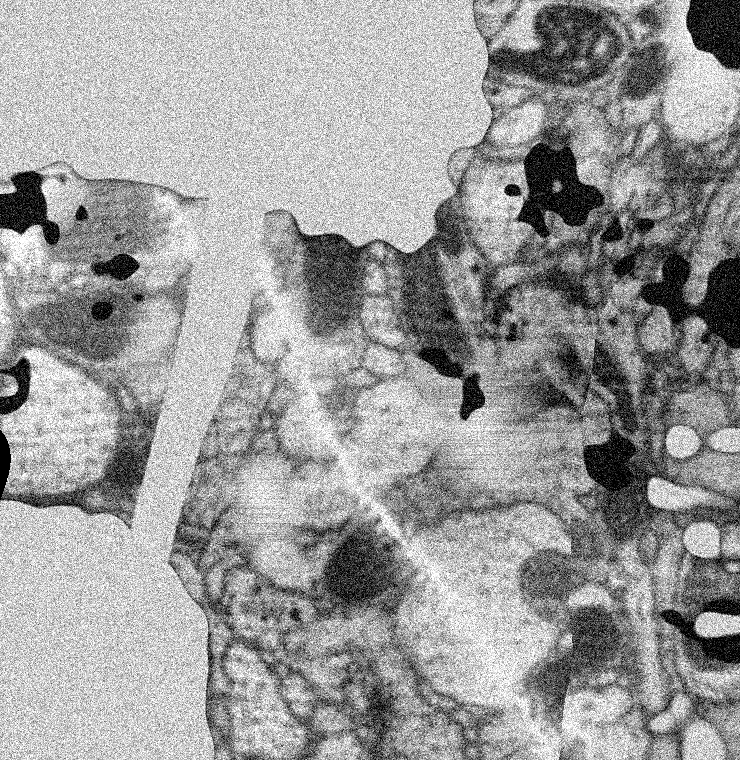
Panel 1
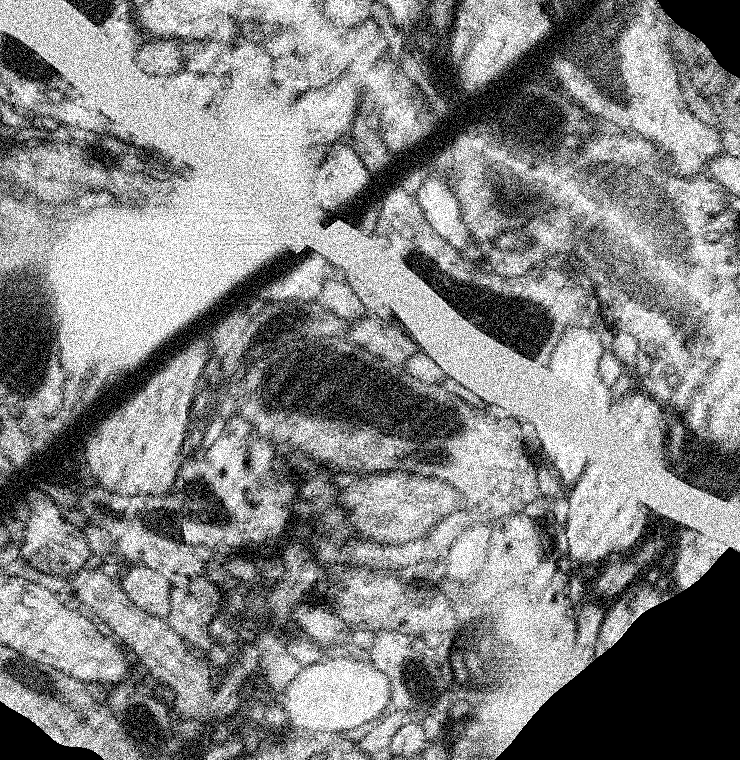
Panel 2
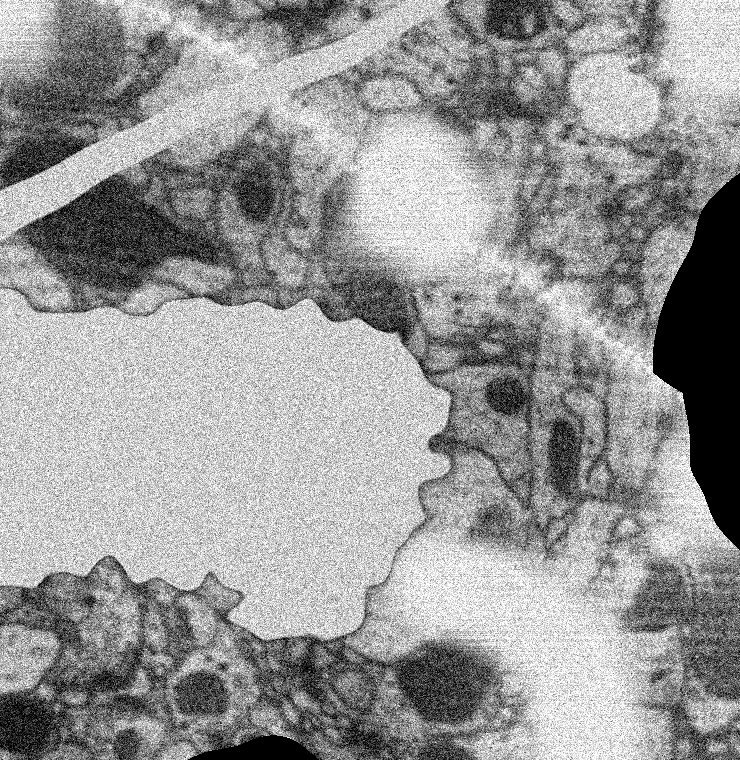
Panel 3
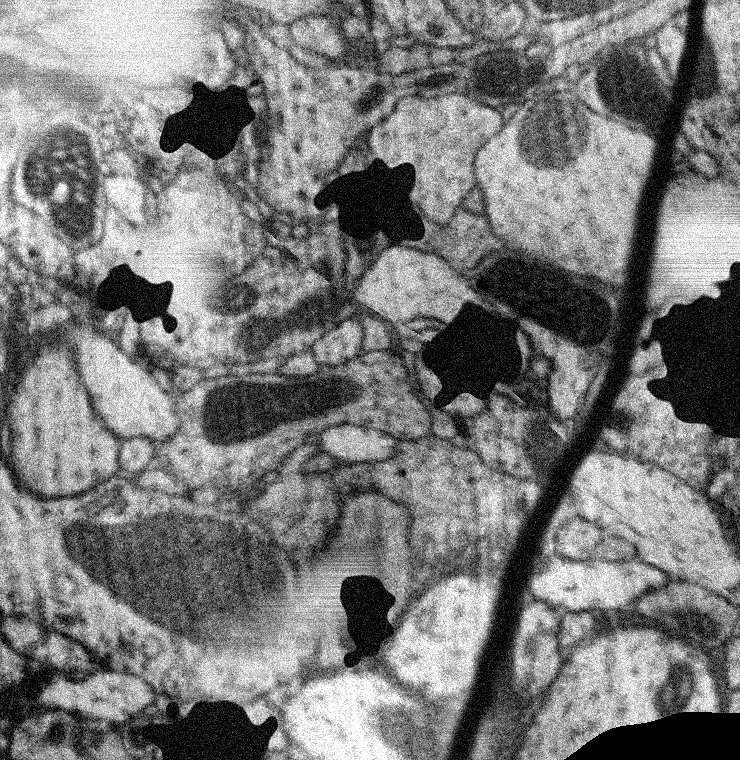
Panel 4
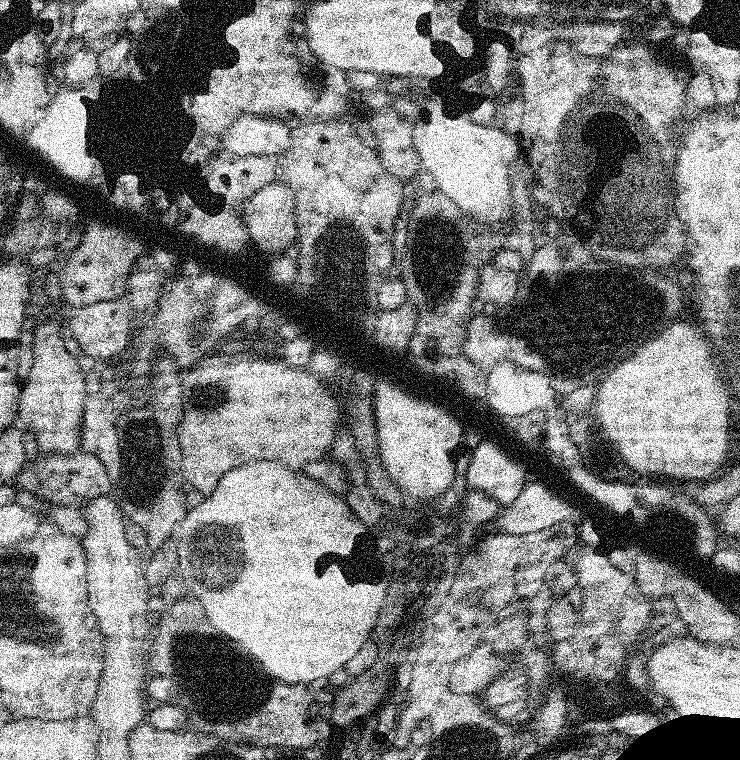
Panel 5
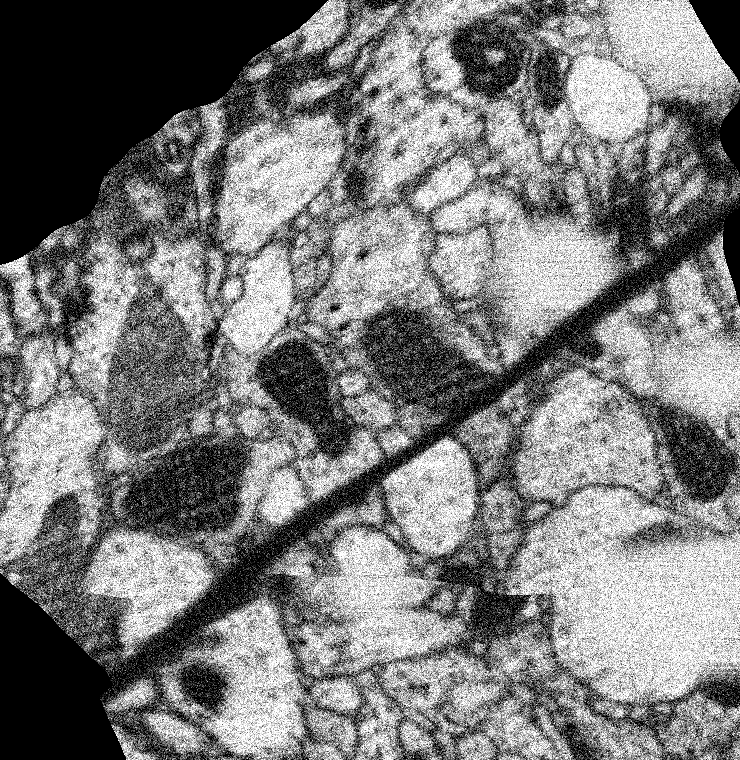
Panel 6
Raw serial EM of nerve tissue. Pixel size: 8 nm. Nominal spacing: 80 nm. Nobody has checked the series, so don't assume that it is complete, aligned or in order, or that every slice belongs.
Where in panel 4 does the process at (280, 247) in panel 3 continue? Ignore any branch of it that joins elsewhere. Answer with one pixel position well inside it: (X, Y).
(339, 345)

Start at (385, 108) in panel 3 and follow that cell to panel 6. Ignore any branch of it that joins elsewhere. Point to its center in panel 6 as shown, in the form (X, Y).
(458, 173)

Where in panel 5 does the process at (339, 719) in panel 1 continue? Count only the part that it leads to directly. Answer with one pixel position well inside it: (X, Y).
(474, 672)

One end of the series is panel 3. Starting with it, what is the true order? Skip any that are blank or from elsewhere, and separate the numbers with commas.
3, 5, 6, 2, 1, 4

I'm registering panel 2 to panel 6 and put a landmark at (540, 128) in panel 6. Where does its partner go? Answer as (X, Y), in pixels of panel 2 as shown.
(394, 631)

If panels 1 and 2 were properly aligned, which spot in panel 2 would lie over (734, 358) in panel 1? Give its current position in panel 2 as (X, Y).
(82, 623)

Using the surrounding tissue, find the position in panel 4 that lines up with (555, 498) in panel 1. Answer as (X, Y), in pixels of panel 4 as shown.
(470, 148)

